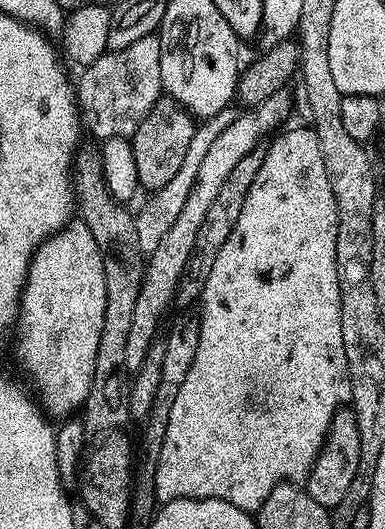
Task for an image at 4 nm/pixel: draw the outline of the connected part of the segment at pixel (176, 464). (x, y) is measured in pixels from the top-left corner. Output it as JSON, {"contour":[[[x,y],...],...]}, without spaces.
{"contour":[[[288,127],[270,141],[271,149],[263,152],[261,170],[257,178],[253,178],[249,194],[245,194],[245,206],[241,206],[237,226],[233,226],[233,234],[229,234],[225,246],[221,246],[217,258],[213,261],[213,271],[209,273],[209,278],[205,278],[205,290],[201,297],[203,312],[198,313],[201,338],[197,341],[197,355],[193,357],[193,366],[189,366],[189,375],[185,382],[181,382],[181,390],[177,390],[177,398],[173,398],[173,406],[169,410],[165,442],[161,446],[155,479],[156,501],[217,498],[246,512],[258,513],[265,498],[273,494],[277,485],[306,481],[311,467],[319,457],[319,451],[323,449],[327,434],[331,431],[332,422],[340,415],[342,408],[339,407],[350,401],[351,375],[347,369],[345,342],[341,342],[341,286],[337,274],[337,202],[329,186],[325,158],[321,158],[321,142],[314,127],[306,127]]]}

